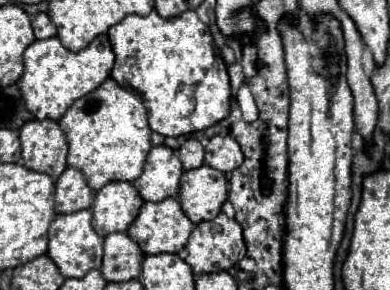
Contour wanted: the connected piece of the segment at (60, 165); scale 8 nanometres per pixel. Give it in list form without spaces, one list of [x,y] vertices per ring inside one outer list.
[[[33,119],[21,131],[21,157],[23,165],[31,171],[47,173],[57,179],[67,167],[67,139],[57,121]]]

